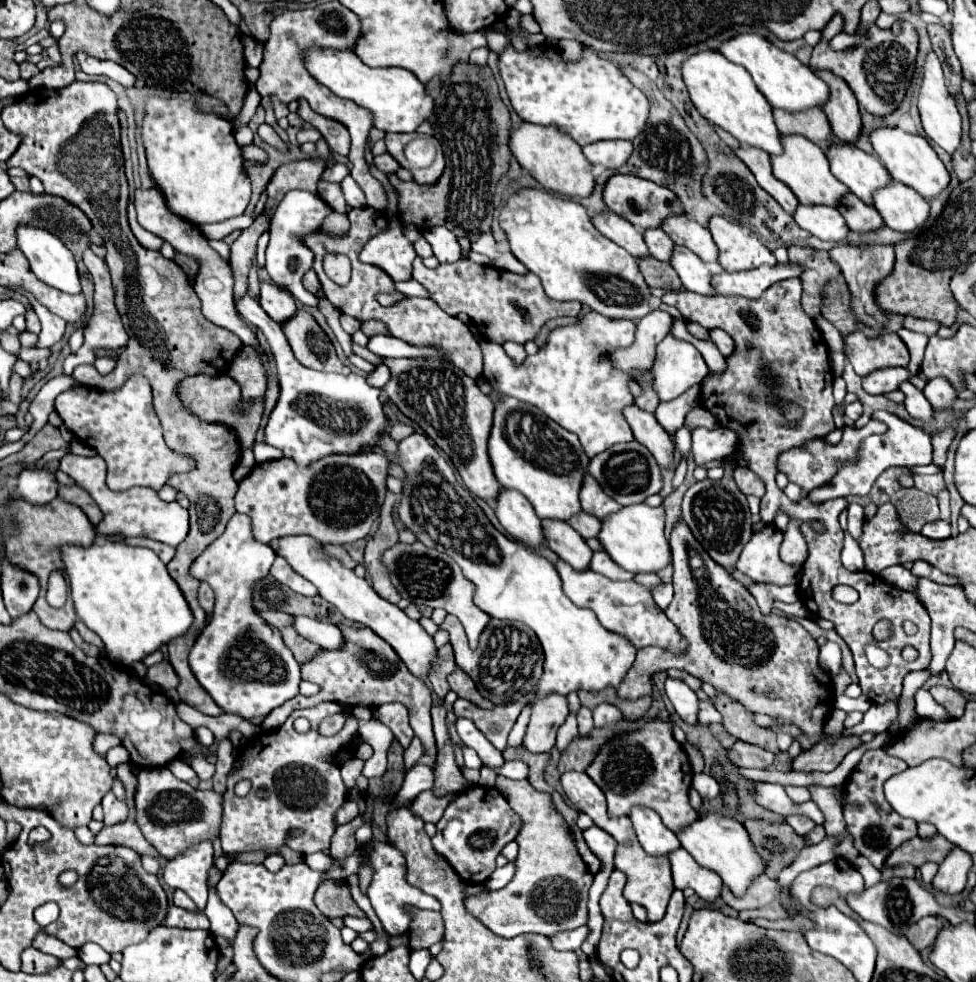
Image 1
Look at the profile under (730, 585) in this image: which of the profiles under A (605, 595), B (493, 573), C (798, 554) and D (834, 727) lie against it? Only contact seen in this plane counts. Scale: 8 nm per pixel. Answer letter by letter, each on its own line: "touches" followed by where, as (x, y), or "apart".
A: touches (664, 648)
B: touches (628, 670)
C: apart
D: touches (826, 720)

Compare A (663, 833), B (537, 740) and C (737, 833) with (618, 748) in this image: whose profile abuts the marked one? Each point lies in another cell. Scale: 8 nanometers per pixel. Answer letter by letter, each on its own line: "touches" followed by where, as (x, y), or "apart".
A: touches (656, 813)
B: apart
C: touches (687, 825)

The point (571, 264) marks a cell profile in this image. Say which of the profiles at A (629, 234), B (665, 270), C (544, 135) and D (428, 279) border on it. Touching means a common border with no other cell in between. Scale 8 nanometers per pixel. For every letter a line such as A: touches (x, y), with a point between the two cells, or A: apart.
A: touches (612, 240)
B: touches (642, 274)
C: touches (559, 195)
D: touches (549, 295)

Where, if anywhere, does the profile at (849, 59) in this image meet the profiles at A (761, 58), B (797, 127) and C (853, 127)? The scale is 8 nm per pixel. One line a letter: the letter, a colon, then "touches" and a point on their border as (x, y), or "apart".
A: touches (811, 69)
B: apart
C: touches (845, 82)

